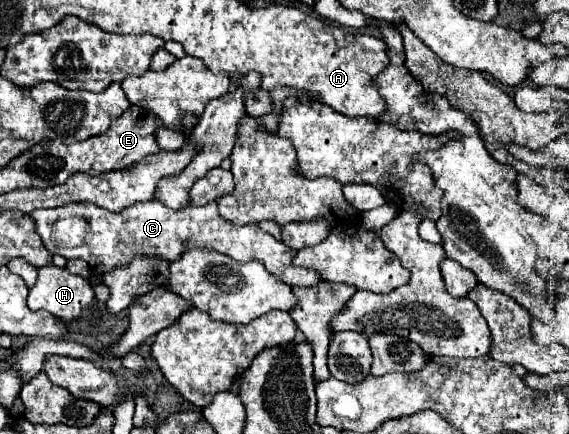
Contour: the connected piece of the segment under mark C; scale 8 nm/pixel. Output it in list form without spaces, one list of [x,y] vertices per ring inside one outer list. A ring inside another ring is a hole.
[[[157,200],[137,202],[121,212],[109,212],[97,208],[95,204],[75,202],[51,210],[37,210],[31,214],[37,224],[37,232],[51,254],[61,254],[65,258],[81,258],[89,264],[93,274],[105,274],[115,268],[131,264],[135,254],[163,258],[169,264],[179,260],[183,252],[191,248],[207,248],[231,256],[237,262],[259,260],[265,268],[289,286],[315,286],[321,278],[313,270],[305,270],[293,264],[295,250],[287,248],[281,240],[265,234],[257,224],[235,226],[223,220],[217,212],[217,204],[207,206],[187,206],[181,210],[171,210]]]

